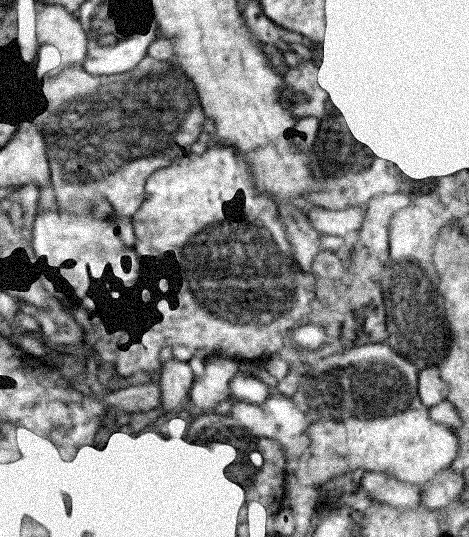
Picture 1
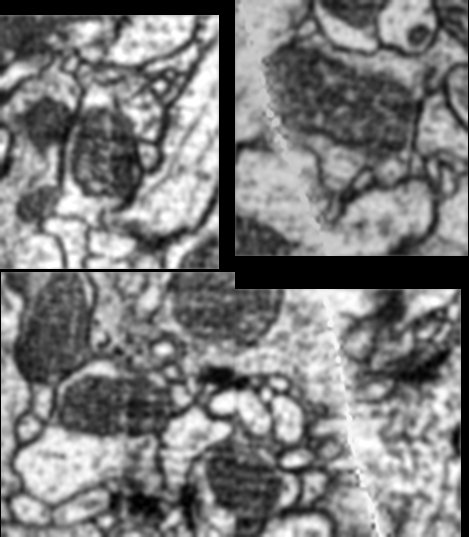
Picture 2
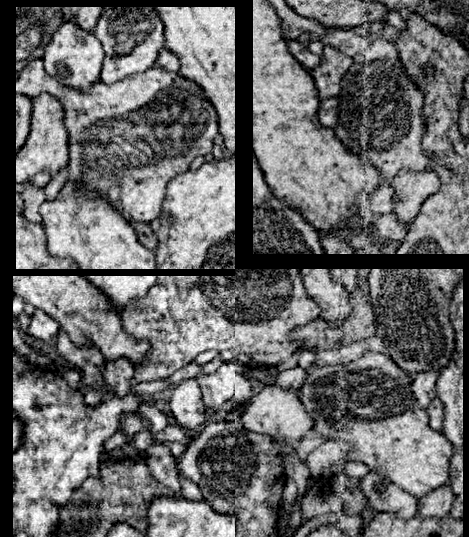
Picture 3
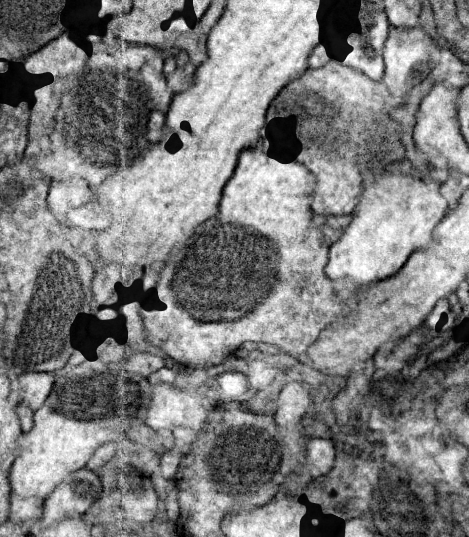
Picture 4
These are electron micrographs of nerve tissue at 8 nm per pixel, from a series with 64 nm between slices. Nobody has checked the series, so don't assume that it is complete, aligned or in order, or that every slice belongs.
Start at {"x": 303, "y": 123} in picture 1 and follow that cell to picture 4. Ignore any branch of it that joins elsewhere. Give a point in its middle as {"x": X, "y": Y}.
{"x": 156, "y": 127}

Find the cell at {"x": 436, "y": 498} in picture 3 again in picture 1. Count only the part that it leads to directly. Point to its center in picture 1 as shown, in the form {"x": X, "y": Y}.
{"x": 440, "y": 490}

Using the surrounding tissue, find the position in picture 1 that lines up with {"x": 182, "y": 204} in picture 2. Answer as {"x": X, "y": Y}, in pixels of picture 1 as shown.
{"x": 273, "y": 178}

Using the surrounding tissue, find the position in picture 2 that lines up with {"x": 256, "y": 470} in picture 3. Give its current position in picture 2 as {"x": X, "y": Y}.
{"x": 209, "y": 484}

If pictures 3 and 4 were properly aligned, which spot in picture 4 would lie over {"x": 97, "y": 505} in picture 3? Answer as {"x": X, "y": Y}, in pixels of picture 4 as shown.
{"x": 383, "y": 498}

